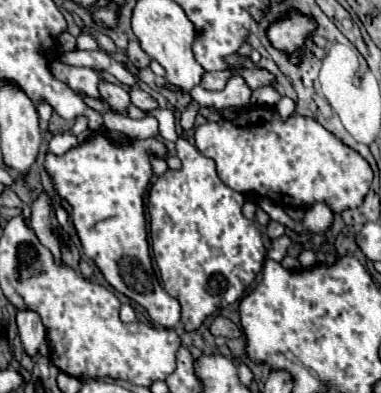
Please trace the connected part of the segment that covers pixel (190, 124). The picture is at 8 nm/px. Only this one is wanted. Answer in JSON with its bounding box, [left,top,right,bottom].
[180,100,199,131]

